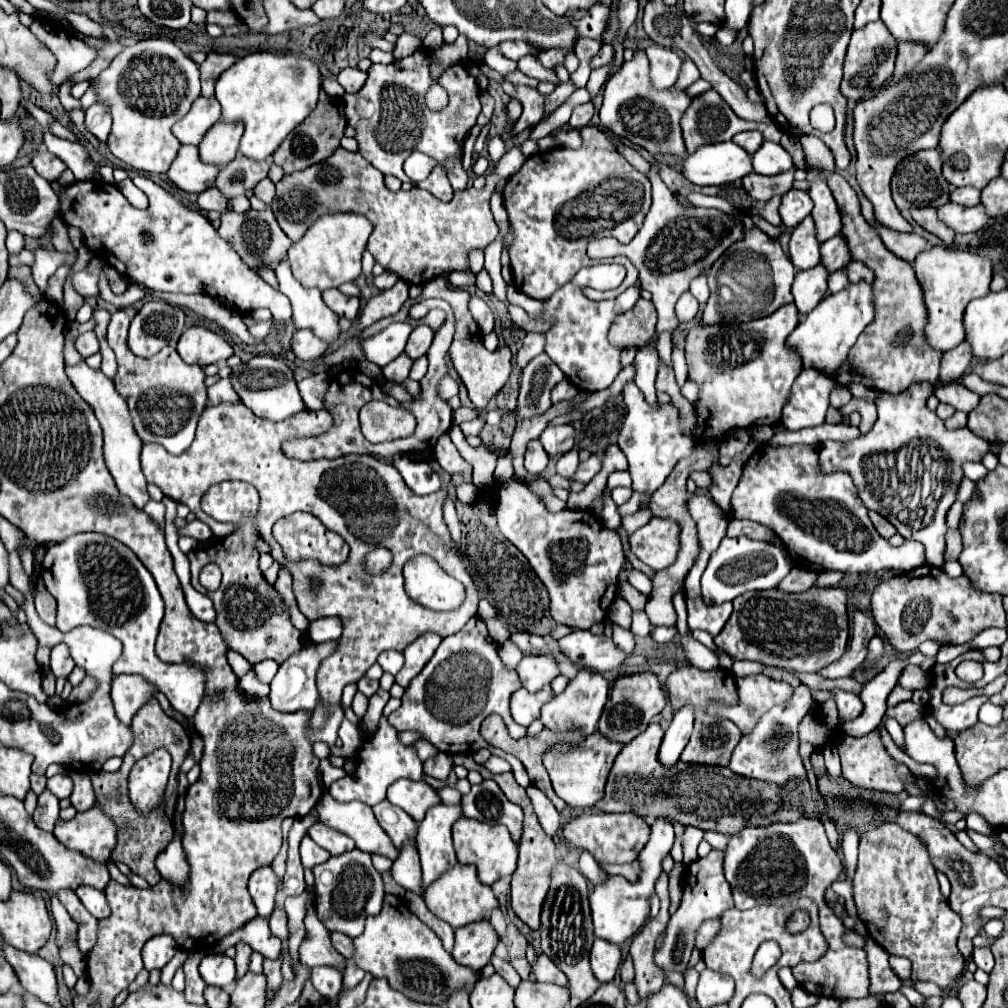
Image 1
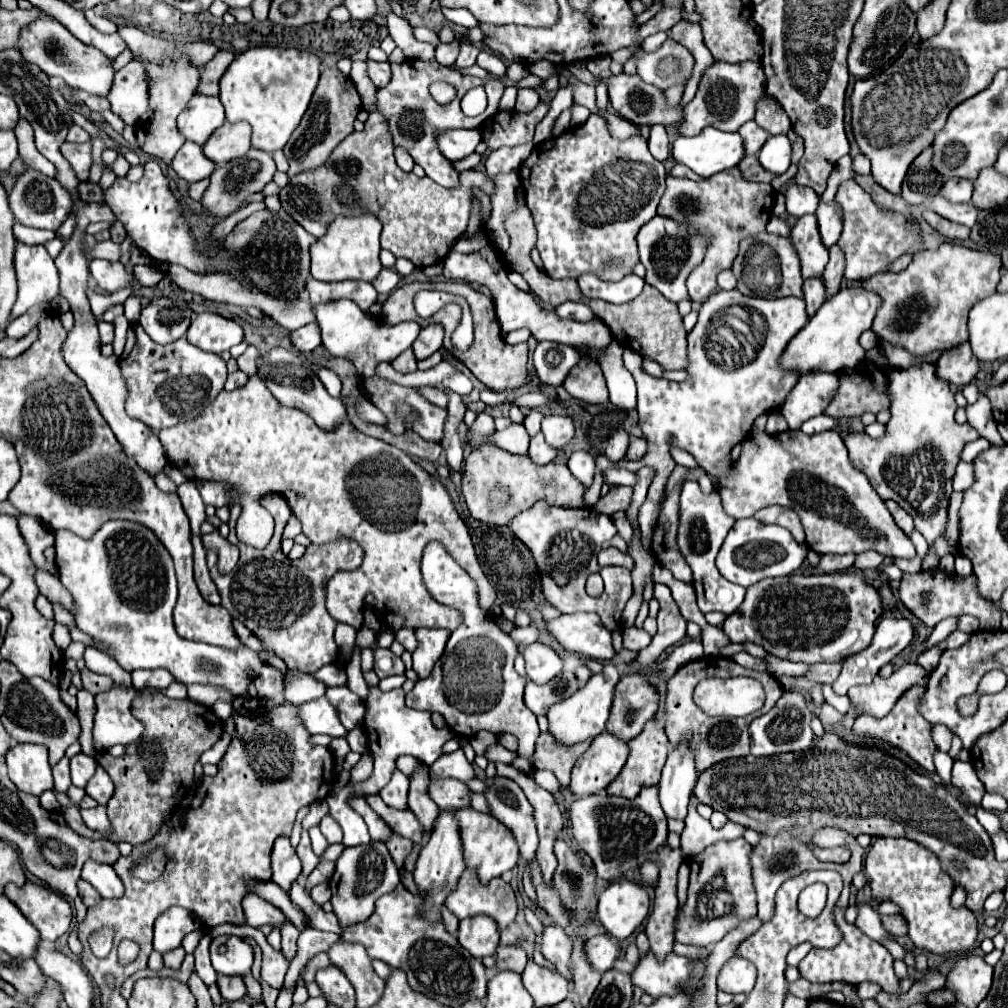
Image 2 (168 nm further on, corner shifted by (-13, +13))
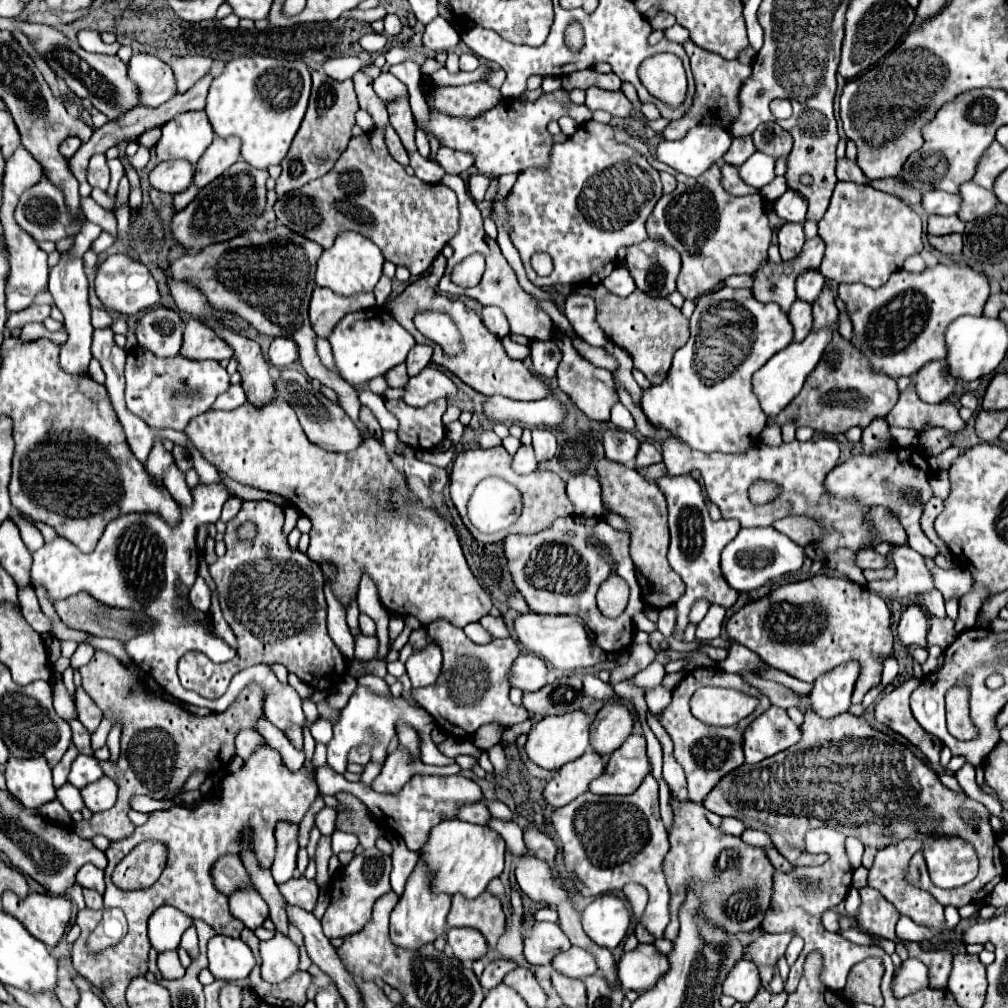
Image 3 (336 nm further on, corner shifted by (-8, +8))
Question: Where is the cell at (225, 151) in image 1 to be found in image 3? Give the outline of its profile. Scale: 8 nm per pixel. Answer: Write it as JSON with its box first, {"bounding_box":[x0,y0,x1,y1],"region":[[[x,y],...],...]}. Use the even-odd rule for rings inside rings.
{"bounding_box":[192,137,240,189],"region":[[[216,137],[212,145],[206,149],[206,155],[198,161],[192,183],[198,189],[206,187],[216,177],[220,177],[224,171],[228,171],[238,159],[240,159],[240,139],[238,137],[228,137],[228,139]]]}

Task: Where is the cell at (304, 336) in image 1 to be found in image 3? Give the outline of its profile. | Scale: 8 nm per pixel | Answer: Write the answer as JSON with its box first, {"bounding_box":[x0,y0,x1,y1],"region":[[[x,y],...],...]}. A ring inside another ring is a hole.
{"bounding_box":[268,337,298,367],"region":[[[278,337],[272,341],[268,357],[270,357],[270,363],[276,367],[290,367],[298,357],[298,347],[292,339]]]}

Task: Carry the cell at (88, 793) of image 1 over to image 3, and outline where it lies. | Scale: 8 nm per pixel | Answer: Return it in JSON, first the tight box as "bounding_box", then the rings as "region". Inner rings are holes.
{"bounding_box":[82,777,118,813],"region":[[[102,777],[90,783],[86,789],[82,789],[84,803],[92,813],[110,809],[116,803],[116,793],[118,793],[118,785],[110,777]]]}

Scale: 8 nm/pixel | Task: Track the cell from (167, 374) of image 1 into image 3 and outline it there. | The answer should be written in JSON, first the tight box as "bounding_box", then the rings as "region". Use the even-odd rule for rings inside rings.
{"bounding_box":[126,349,230,431],"region":[[[132,349],[128,351],[126,359],[126,405],[128,409],[138,415],[140,419],[146,421],[146,425],[154,429],[176,429],[184,431],[188,421],[194,419],[196,415],[204,413],[210,409],[210,405],[216,401],[216,397],[230,387],[230,375],[218,361],[190,361],[182,355],[170,357],[170,359],[158,359],[156,355],[150,355],[148,351],[142,349]]]}

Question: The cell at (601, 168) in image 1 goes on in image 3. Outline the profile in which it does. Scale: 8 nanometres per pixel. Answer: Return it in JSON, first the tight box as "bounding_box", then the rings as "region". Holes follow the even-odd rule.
{"bounding_box":[506,121,660,287],"region":[[[588,121],[586,125],[582,123],[566,143],[554,145],[548,169],[528,169],[518,175],[506,197],[510,241],[518,249],[526,275],[536,287],[598,285],[618,265],[616,253],[620,247],[642,243],[648,237],[644,223],[660,197],[660,175],[646,157],[630,145],[618,143],[610,125]],[[538,251],[544,251],[554,259],[554,271],[548,277],[538,277],[530,265],[530,257]]]}

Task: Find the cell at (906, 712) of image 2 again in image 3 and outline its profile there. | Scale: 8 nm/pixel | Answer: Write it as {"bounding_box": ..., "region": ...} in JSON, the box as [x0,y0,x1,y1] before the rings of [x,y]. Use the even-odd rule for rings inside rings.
{"bounding_box":[876,677,942,765],"region":[[[912,677],[908,681],[904,681],[902,685],[898,685],[894,691],[886,693],[880,703],[876,705],[876,719],[882,721],[884,725],[888,725],[892,731],[904,735],[910,743],[914,743],[932,765],[938,765],[938,755],[942,749],[942,743],[930,735],[928,731],[924,731],[918,721],[914,719],[912,711],[910,711],[910,693],[920,685],[920,679]]]}

